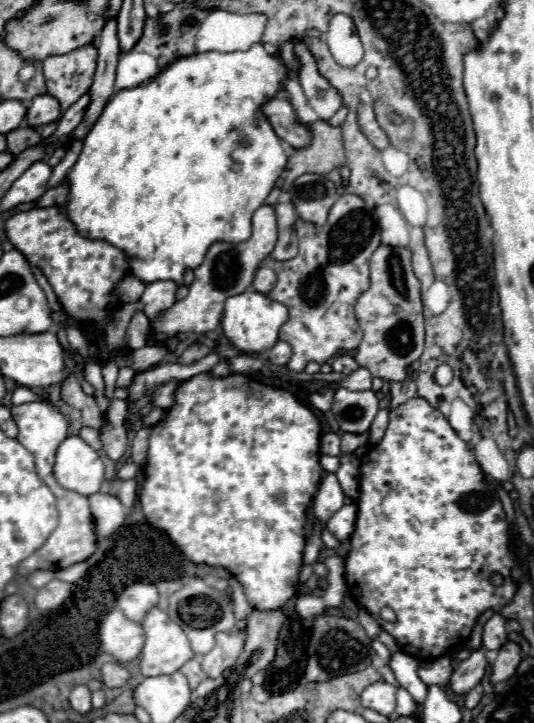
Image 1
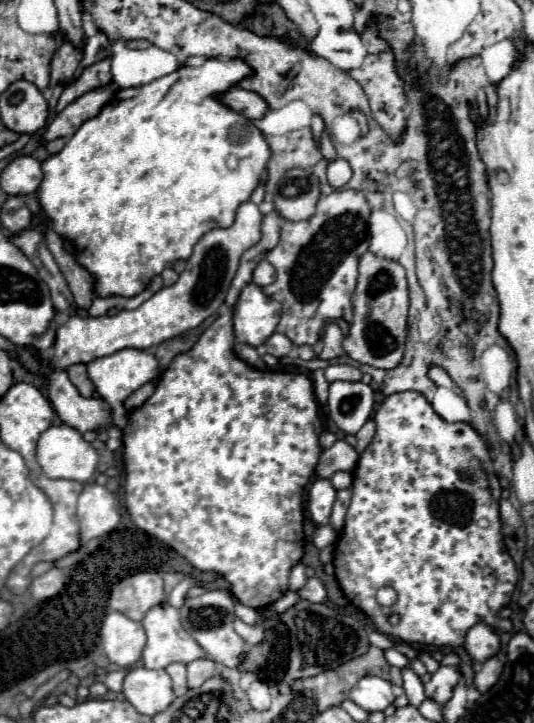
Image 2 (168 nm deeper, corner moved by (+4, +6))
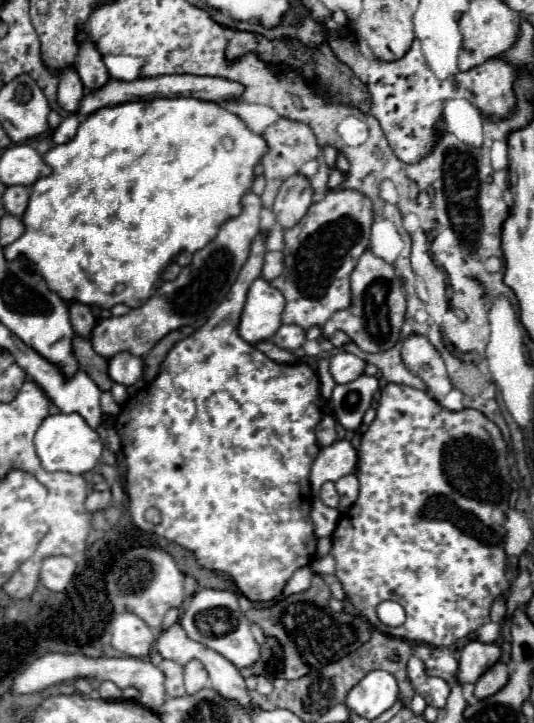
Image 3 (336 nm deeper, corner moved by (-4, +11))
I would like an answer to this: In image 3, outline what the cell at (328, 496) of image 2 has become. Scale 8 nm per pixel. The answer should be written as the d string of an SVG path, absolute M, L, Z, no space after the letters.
M324 482L324 484L322 484L320 500L322 500L326 506L330 506L330 508L336 508L336 506L338 506L338 492L336 492L334 482Z

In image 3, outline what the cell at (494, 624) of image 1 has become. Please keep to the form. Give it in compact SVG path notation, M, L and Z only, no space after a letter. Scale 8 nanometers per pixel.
M478 640L468 642L460 650L456 680L460 684L474 684L490 666L494 666L500 658L500 648L496 644L482 644Z

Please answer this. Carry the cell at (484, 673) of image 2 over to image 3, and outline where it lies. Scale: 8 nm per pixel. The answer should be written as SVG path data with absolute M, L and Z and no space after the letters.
M498 662L498 664L494 664L488 672L484 672L478 678L476 688L474 688L474 696L478 700L484 700L488 696L494 696L500 688L504 688L506 682L508 682L508 668L506 668L506 664Z

